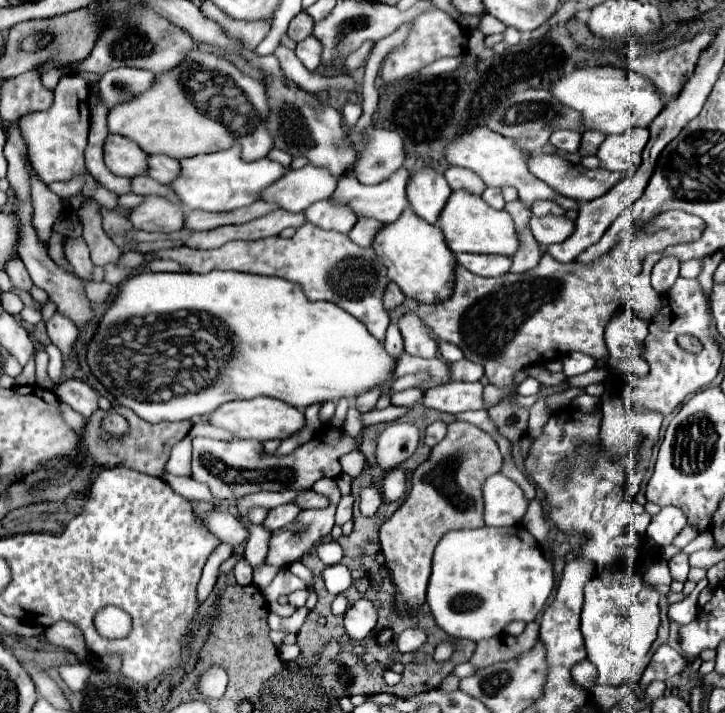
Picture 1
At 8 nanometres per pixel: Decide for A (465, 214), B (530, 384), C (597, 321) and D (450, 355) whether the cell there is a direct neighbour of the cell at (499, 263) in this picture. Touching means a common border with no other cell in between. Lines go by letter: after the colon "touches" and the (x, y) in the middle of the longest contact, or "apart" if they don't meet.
A: touches (483, 253)
B: apart
C: touches (480, 275)
D: apart

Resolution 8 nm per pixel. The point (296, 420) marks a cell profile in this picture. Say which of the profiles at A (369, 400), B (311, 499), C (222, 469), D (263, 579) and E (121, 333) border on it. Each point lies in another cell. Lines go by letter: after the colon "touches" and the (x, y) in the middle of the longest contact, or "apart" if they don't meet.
A: apart
B: apart
C: touches (249, 439)
D: apart
E: touches (254, 397)

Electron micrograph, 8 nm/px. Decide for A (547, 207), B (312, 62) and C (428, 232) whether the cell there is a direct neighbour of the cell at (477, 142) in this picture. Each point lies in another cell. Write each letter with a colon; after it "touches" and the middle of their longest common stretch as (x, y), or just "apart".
A: touches (540, 199)
B: apart
C: apart

